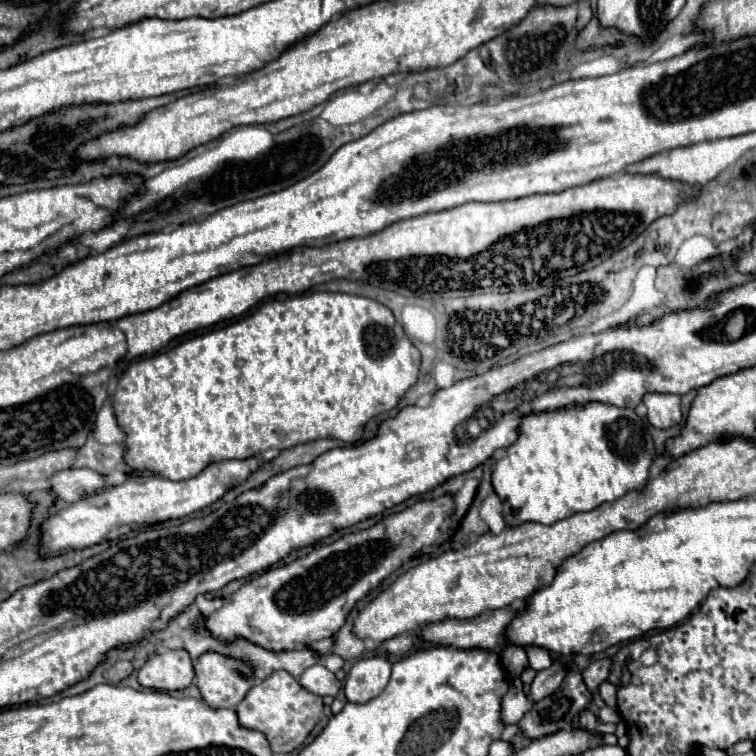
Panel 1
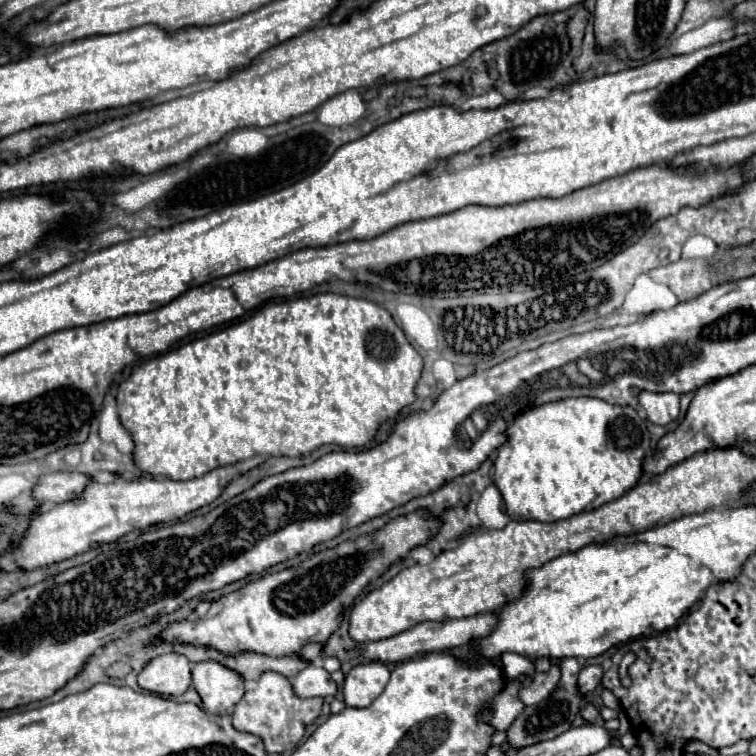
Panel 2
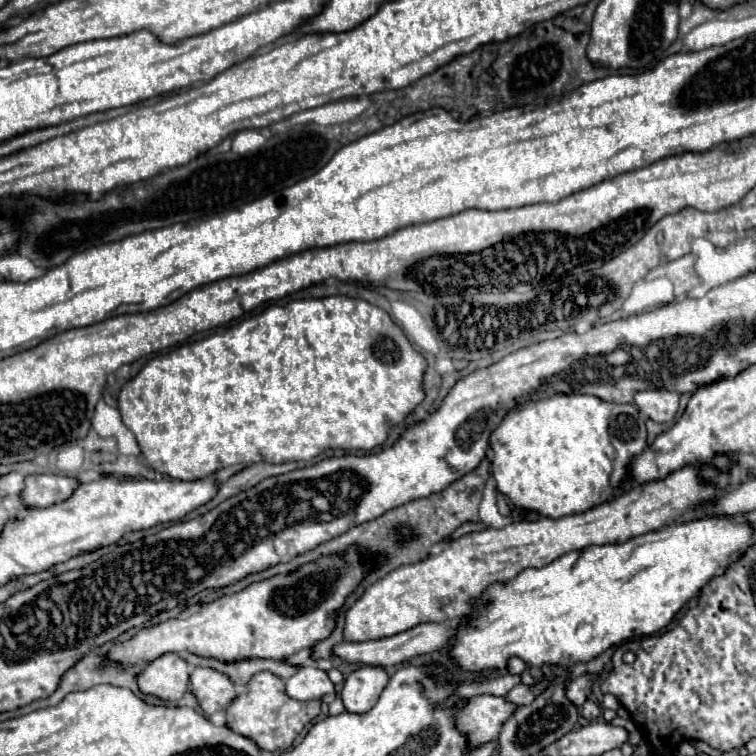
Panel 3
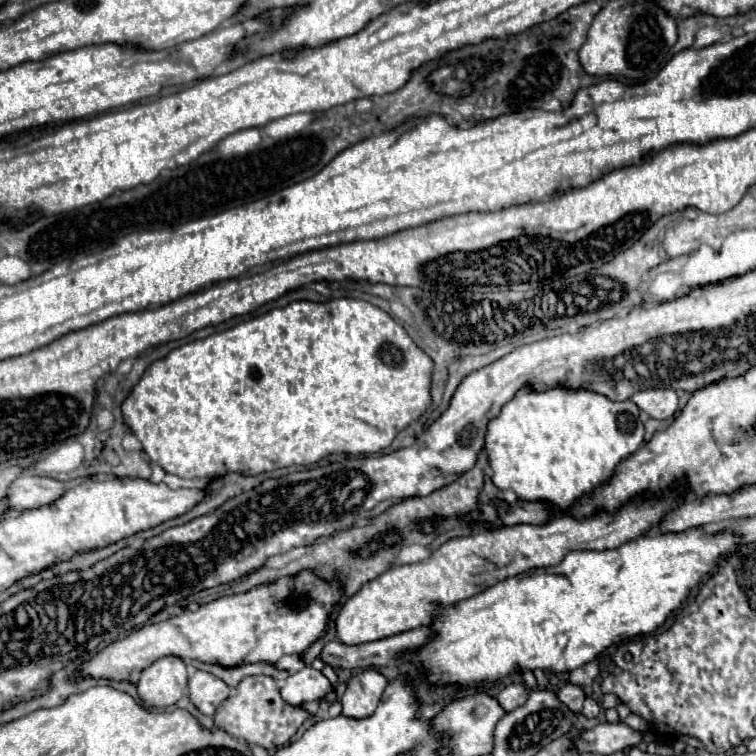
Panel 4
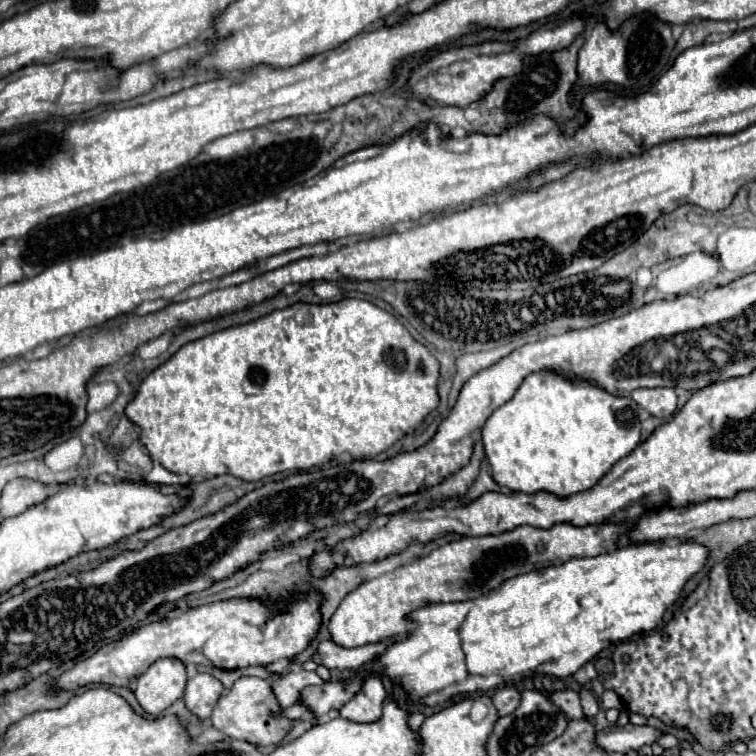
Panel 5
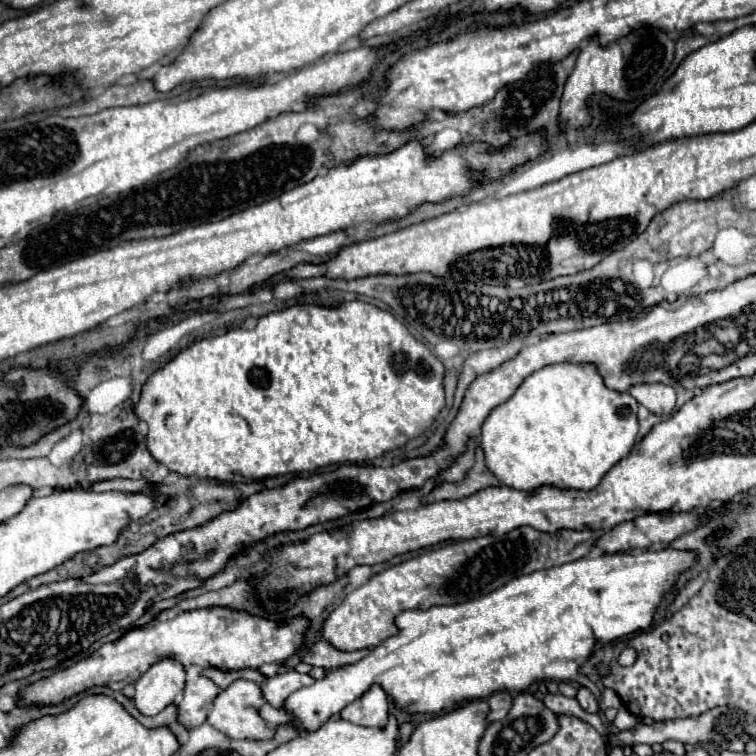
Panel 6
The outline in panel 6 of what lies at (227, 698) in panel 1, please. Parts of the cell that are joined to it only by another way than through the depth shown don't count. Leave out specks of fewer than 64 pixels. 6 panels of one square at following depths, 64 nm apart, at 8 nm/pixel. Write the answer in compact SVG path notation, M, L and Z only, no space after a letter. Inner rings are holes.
M200 676L196 682L188 682L184 688L184 698L178 704L180 722L188 728L204 724L218 694L220 688L206 676Z

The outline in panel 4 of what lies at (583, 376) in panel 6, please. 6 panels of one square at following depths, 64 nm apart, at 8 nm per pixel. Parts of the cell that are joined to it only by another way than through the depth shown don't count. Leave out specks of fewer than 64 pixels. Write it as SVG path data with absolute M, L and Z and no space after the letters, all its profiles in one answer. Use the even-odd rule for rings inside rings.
M522 388L500 412L498 418L494 418L490 424L488 424L488 434L486 434L486 450L488 450L488 458L490 458L490 466L492 466L492 482L500 488L500 490L514 490L518 500L524 500L524 502L544 502L548 504L550 508L554 510L560 510L560 512L568 512L582 496L586 494L592 494L594 488L602 486L606 480L610 480L614 476L614 470L616 466L628 458L630 454L634 454L642 442L644 442L644 424L642 420L638 418L638 406L632 402L632 400L624 400L624 402L612 402L608 400L606 396L600 396L600 394L594 394L594 392L586 392L586 390L566 390L566 388L552 388L552 390L546 390L546 392L532 392L530 388Z

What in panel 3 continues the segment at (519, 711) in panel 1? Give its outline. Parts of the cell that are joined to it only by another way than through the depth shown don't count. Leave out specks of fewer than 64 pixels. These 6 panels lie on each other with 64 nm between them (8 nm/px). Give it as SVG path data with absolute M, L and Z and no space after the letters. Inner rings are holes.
M474 696L456 714L458 730L468 736L472 748L496 740L502 724L514 714L518 706L504 696Z

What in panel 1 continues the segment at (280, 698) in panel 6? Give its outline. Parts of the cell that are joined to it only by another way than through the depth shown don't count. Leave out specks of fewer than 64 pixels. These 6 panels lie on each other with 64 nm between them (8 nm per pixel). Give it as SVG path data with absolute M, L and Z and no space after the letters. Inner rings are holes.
M324 664L310 666L300 676L300 684L318 696L336 696L342 686L340 680L334 676L334 672L330 672Z

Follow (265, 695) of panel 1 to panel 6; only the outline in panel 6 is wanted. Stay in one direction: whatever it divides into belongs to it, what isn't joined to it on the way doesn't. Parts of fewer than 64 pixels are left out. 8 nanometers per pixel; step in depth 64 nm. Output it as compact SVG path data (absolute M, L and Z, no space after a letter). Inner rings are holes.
M236 680L232 682L226 690L222 690L216 700L214 706L208 714L208 722L224 732L226 736L230 736L232 740L272 740L276 736L276 728L272 728L262 716L260 716L260 708L266 704L266 700L262 700L262 686L258 682L252 680Z

